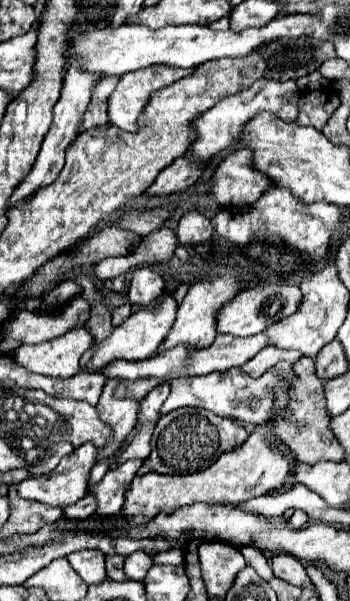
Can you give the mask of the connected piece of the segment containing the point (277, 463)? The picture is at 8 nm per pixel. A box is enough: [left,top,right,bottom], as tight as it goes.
[120,424,290,524]

